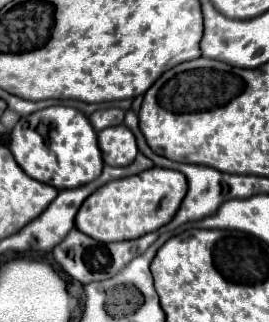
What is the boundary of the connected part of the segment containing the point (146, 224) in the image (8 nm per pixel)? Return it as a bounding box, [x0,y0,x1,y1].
[75,167,187,243]

